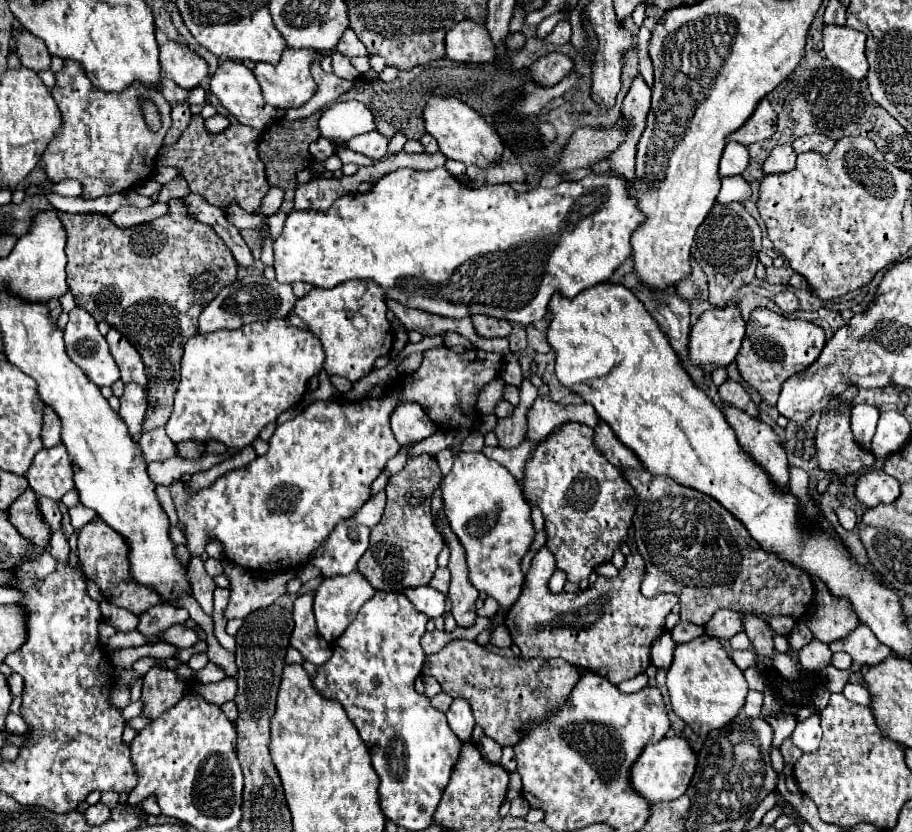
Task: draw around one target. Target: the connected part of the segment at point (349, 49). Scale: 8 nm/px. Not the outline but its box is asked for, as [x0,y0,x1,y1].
[336,28,368,56]

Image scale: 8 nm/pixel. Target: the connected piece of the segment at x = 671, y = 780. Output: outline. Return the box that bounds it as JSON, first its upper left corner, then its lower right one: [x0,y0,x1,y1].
[630,736,696,802]

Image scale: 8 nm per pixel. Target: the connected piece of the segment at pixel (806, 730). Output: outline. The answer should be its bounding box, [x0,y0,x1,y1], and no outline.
[792,714,822,754]

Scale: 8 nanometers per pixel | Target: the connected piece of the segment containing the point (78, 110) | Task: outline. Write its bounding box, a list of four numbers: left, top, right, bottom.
[42,62,170,200]

